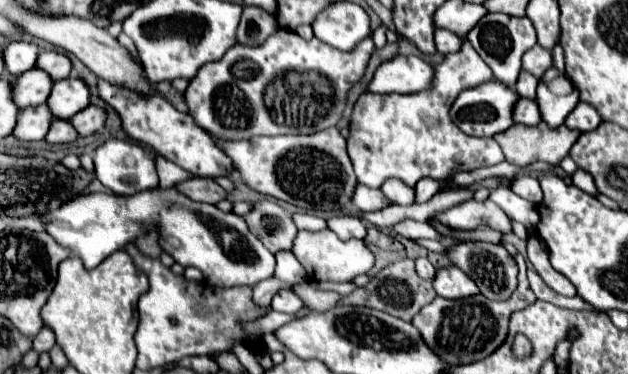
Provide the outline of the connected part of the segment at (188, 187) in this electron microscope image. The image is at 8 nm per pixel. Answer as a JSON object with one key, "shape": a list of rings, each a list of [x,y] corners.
{"shape":[[[194,177],[188,181],[178,183],[178,189],[192,197],[194,201],[206,201],[206,203],[218,203],[226,199],[226,189],[222,189],[214,179],[202,179]]]}

